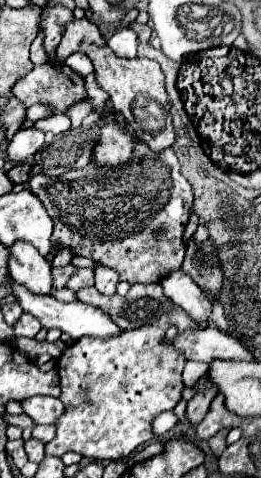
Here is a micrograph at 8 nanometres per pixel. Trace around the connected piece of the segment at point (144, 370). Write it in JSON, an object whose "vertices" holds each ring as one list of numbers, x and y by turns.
{"vertices":[[174,308,152,326,128,330,118,338,104,340,104,338,84,336,68,344,68,348,56,362,56,370,60,374,60,384,62,384,60,400,64,402,66,412,56,422,56,428,58,428,56,438,44,446,46,454,62,458,66,452,78,452,86,458,96,458,96,460,122,460,122,458,128,458,140,444,148,442,154,436,152,434,154,418,164,410,174,410,184,390,182,368,186,358,184,354,180,354,178,350,174,350,170,344,162,340,164,332,170,326,176,326,178,330,186,330,186,328,208,326,208,324,196,324,188,314,184,314,184,310]]}

